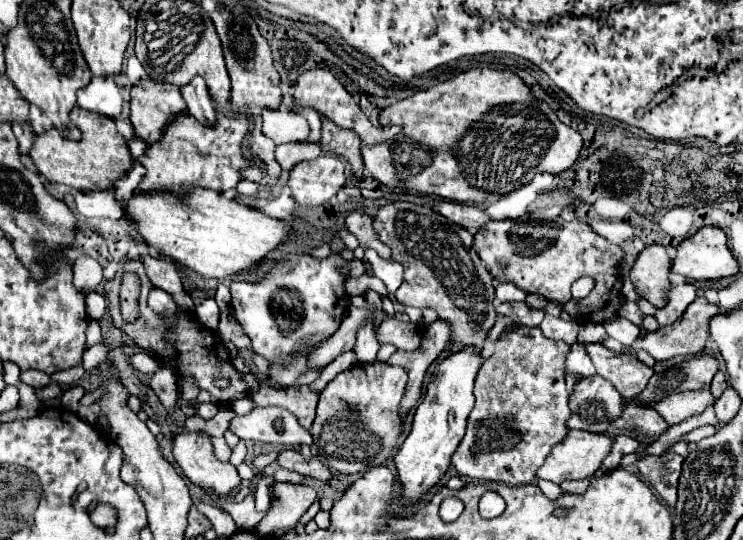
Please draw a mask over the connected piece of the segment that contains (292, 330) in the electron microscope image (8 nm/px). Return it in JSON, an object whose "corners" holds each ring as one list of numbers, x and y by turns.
{"corners":[[292,255,288,261,278,263,260,283,232,281,230,291,232,291,234,317,250,337,252,351,256,355,262,355,270,363,280,365,280,363,288,363,290,357,298,355,304,347,312,347,312,343,320,343,328,339,338,329,348,303,348,295,344,289,346,277,338,273,338,267,342,265,344,259,340,255,330,255,328,259,316,259,310,255]]}

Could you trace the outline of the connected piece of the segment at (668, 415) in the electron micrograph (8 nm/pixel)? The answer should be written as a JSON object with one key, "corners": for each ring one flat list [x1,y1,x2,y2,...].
{"corners":[[710,389,702,391,686,391,686,393,676,393,666,397,664,401,656,403,654,409,670,423,676,425,688,417,700,415,708,405,712,405,716,399,712,397]]}

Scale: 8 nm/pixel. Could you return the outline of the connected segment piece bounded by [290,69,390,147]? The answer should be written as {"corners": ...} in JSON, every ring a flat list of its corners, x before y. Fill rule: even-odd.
{"corners":[[310,69,310,71,302,73,294,83,294,95,292,97,294,97,294,103,292,103,290,111,296,111,296,107,310,107,320,117,326,117,332,123,336,123,340,129,352,129,354,133,358,133,358,137,362,139,362,145,370,147,370,145,378,145,380,141,390,139,390,131,374,127,368,121,368,117,362,113,362,109,354,103,352,95,344,89,344,85,328,69]]}

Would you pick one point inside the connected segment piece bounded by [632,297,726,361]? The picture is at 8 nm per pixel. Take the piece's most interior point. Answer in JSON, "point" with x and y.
{"point":[688,337]}

